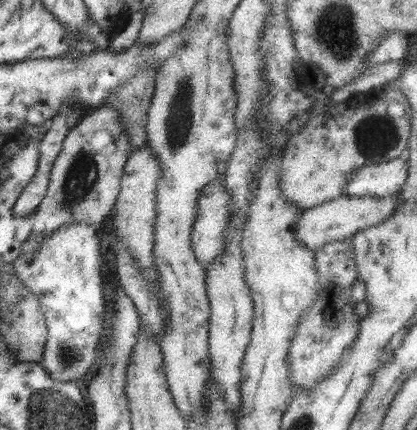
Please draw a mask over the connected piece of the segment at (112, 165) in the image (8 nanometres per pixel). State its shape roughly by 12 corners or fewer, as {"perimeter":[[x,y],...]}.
{"perimeter":[[122,111],[67,133],[19,256],[113,213],[131,153]]}

